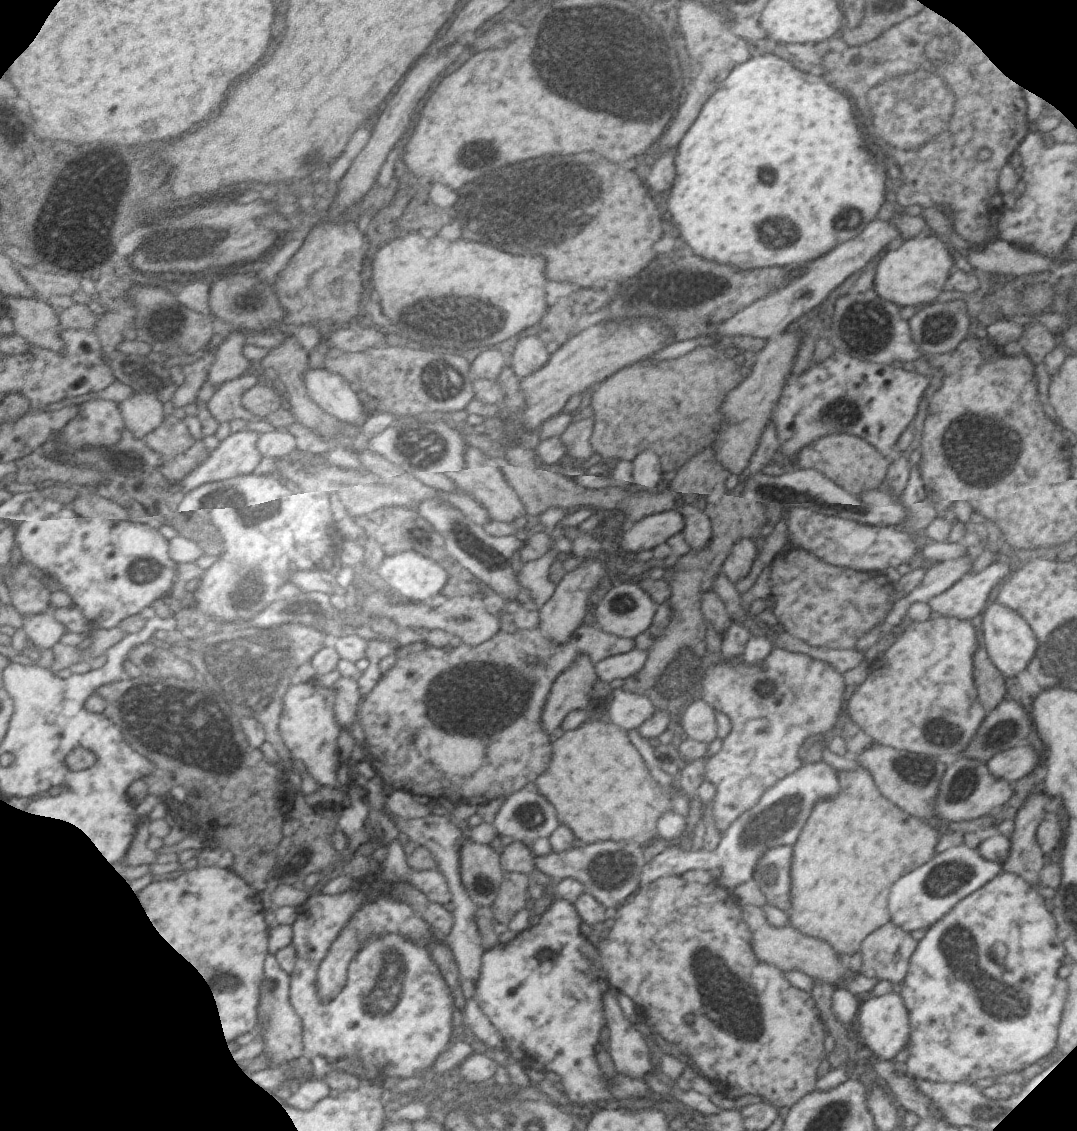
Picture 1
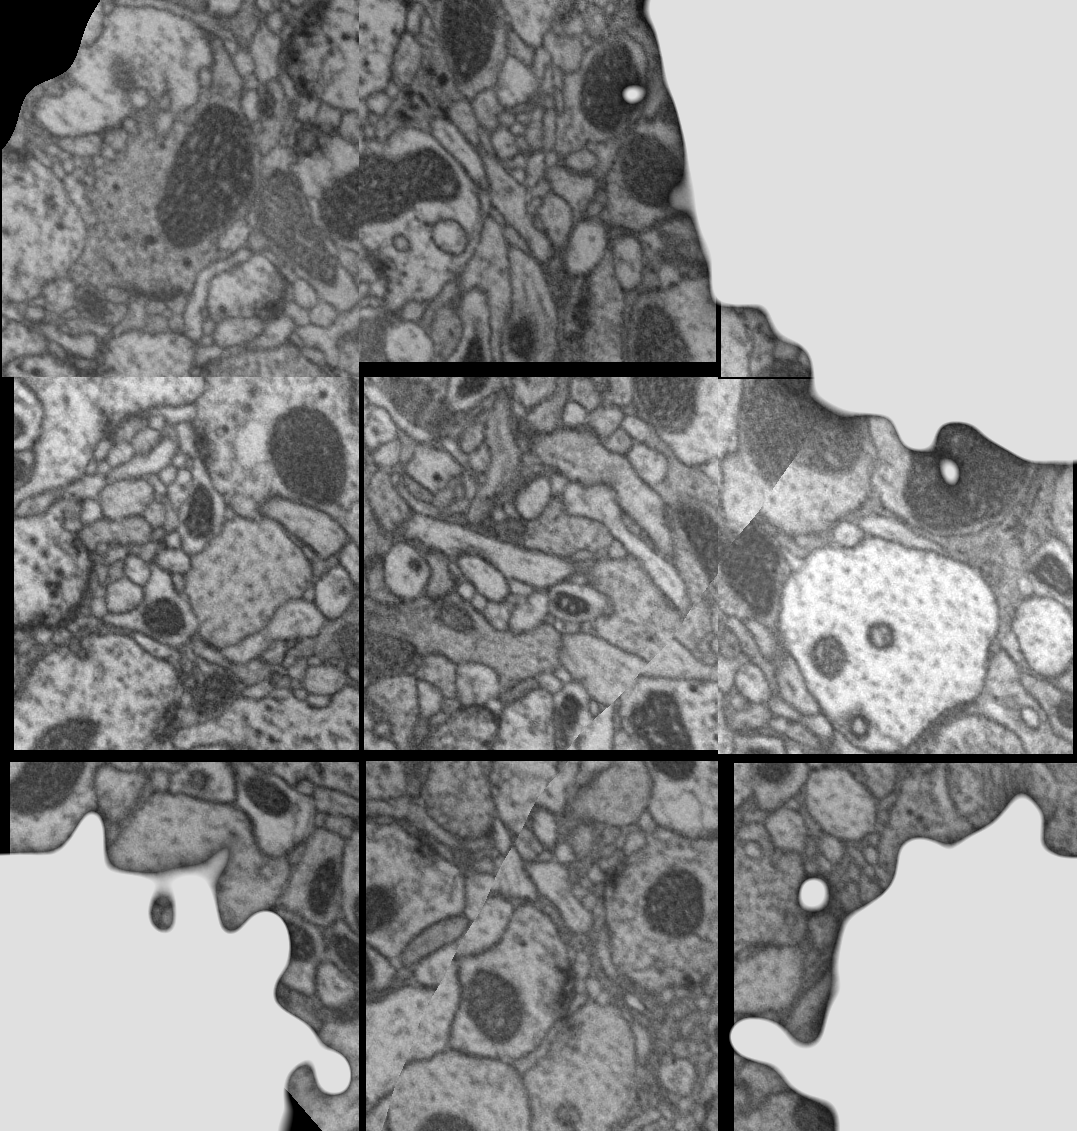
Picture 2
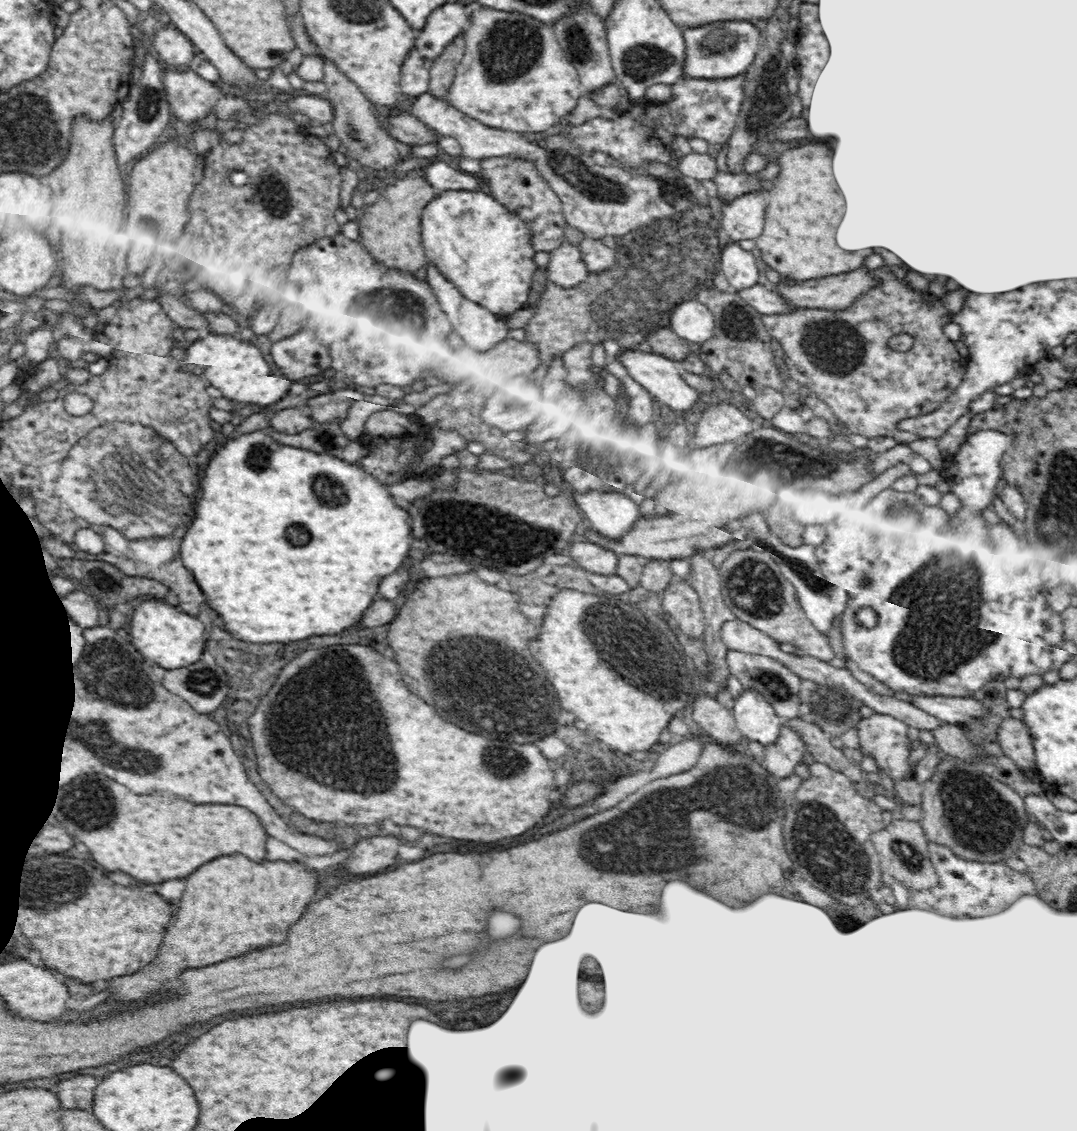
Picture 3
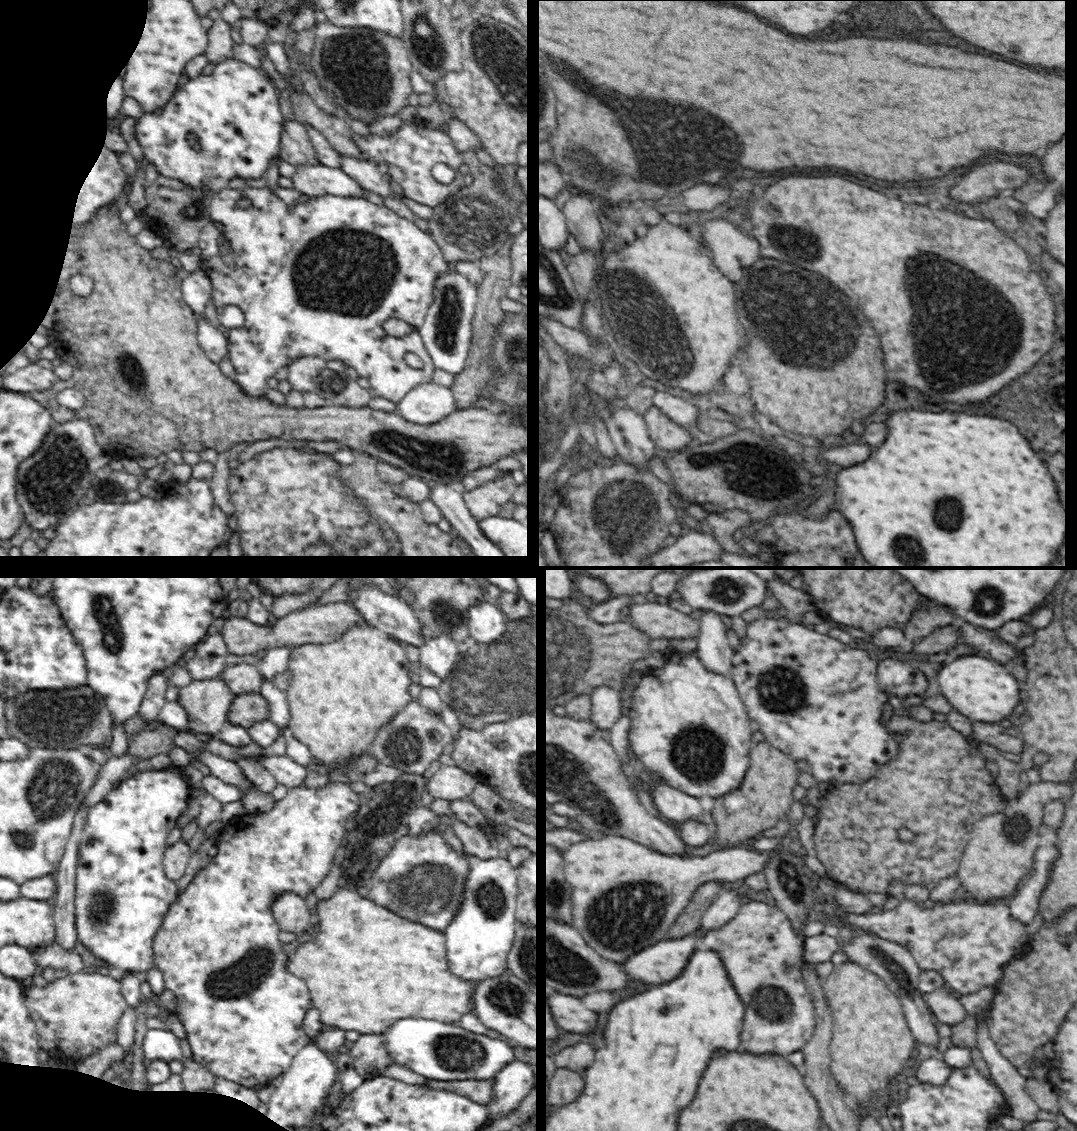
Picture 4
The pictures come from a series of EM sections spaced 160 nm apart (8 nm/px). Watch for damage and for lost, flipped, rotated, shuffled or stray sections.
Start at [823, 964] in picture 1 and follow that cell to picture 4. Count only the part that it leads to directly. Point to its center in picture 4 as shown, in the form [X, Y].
[290, 912]

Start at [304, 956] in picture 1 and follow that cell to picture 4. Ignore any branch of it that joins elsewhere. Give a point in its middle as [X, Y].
[25, 644]

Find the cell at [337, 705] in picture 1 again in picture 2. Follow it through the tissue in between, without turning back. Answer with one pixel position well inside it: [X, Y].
[232, 331]

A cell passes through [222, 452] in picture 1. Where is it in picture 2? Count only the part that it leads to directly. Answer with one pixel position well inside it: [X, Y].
[449, 135]

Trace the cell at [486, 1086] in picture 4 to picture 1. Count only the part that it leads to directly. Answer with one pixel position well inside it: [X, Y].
[1024, 858]

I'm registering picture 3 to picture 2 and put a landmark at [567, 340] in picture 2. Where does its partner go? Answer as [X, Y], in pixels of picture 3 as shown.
[718, 609]

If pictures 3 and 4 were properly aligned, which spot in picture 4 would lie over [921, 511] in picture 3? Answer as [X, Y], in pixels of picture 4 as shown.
[300, 371]

